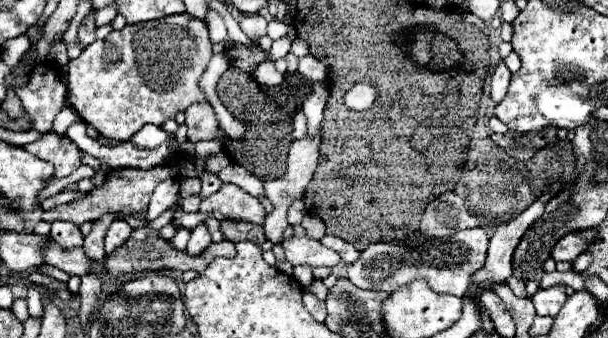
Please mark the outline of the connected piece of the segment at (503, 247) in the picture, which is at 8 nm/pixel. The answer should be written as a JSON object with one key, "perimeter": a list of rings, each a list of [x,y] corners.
{"perimeter":[[[557,182],[551,184],[551,190],[545,192],[535,204],[531,204],[523,214],[519,214],[515,220],[507,222],[507,224],[501,224],[491,242],[489,242],[489,250],[487,250],[487,260],[485,260],[485,266],[475,272],[475,276],[471,276],[471,286],[469,286],[469,292],[481,292],[485,290],[483,286],[477,286],[479,280],[487,280],[487,278],[493,278],[493,280],[507,280],[511,276],[511,256],[513,256],[513,250],[515,246],[519,244],[519,238],[523,236],[523,232],[543,214],[543,206],[545,202],[551,198],[551,194],[559,188]]]}

